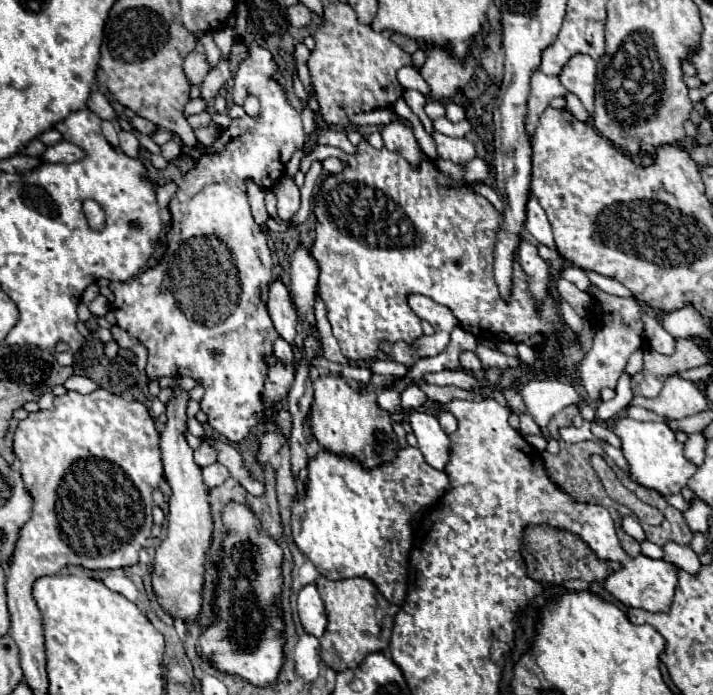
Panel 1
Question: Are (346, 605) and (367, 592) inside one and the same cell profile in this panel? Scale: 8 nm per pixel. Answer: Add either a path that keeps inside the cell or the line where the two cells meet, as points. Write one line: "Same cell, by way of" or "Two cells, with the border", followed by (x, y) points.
Same cell, by way of (366, 595)

